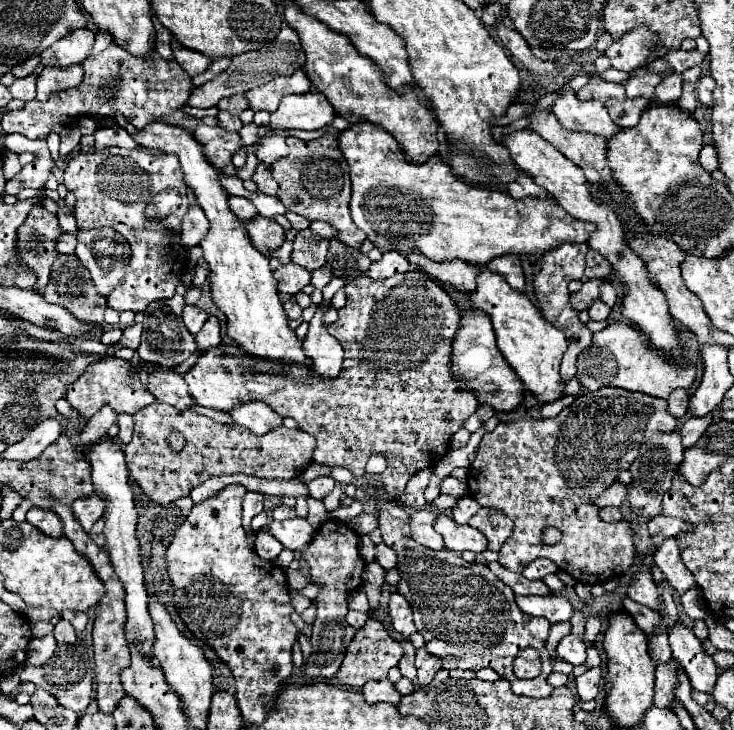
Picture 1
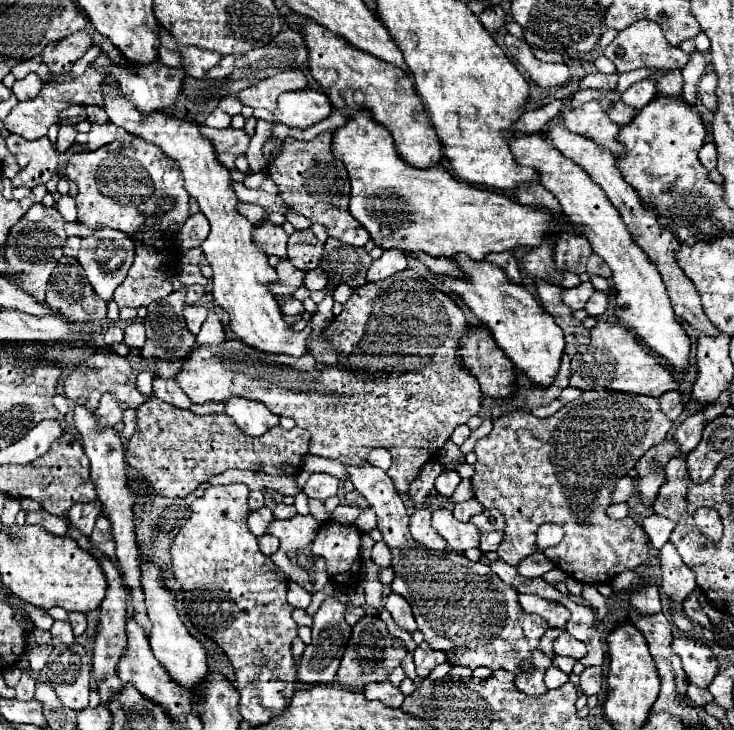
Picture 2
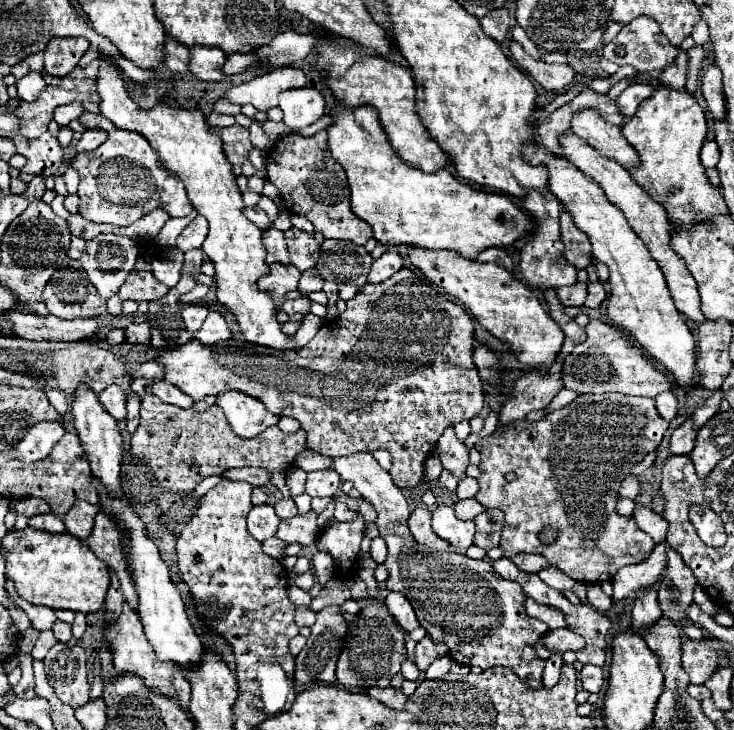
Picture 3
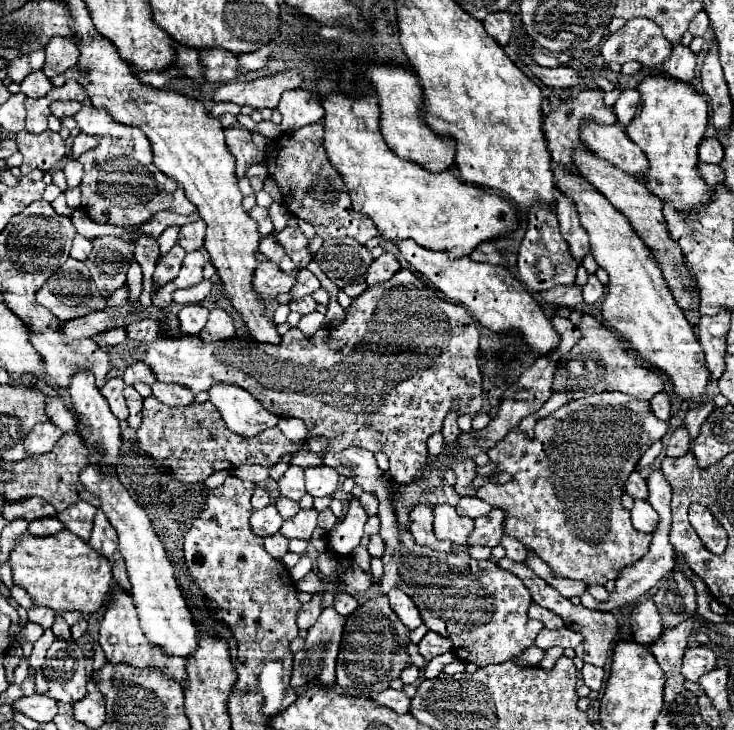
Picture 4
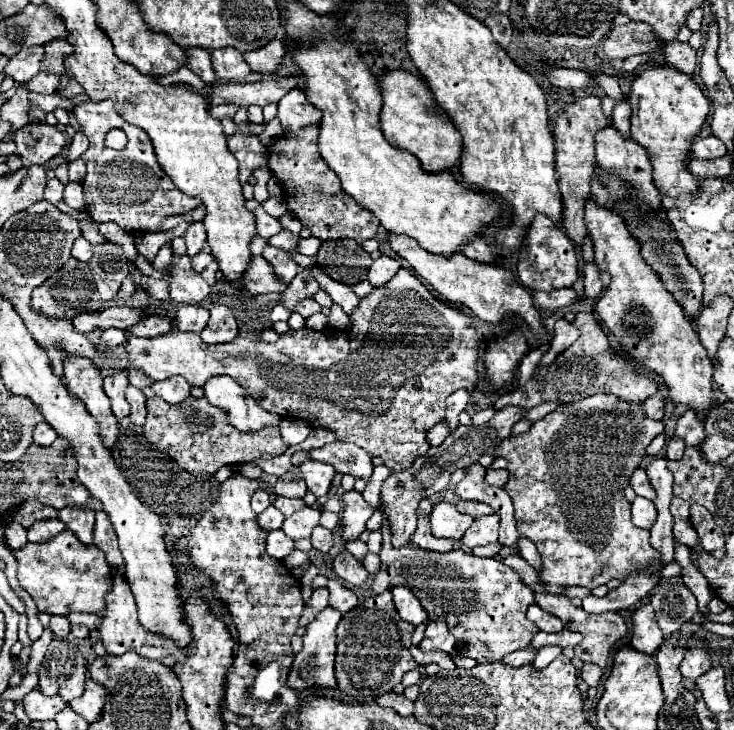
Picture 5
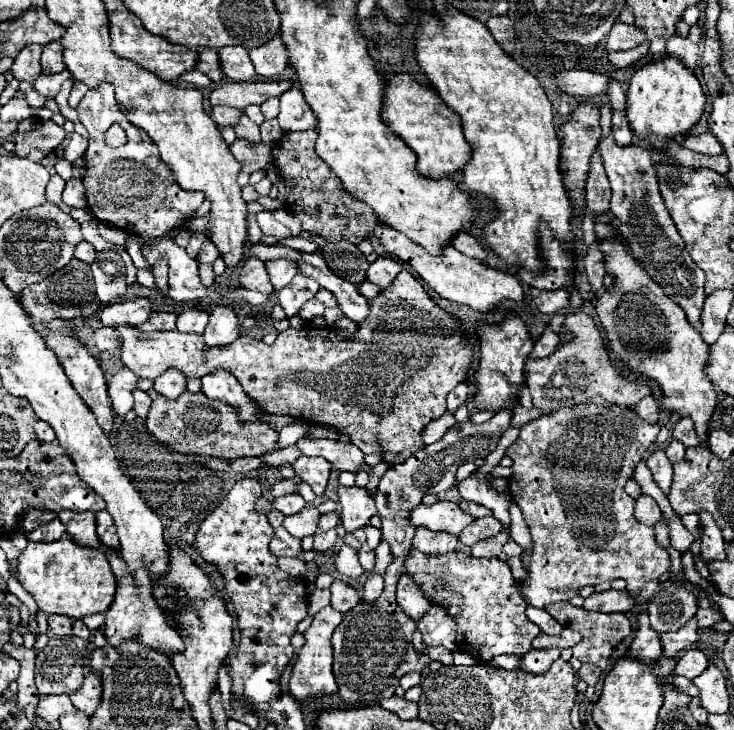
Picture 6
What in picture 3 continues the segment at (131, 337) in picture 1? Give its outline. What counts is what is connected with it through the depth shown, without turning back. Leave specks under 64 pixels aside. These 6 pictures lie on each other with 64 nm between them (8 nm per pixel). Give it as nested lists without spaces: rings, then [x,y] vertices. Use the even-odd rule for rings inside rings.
[[[132,322],[126,328],[126,342],[130,342],[130,344],[148,344],[150,342],[150,324],[148,322],[142,322],[142,324]]]

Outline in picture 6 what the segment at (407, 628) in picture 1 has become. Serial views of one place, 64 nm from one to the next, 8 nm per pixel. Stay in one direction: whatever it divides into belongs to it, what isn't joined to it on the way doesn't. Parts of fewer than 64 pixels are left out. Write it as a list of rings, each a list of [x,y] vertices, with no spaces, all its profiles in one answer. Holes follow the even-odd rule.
[[[404,574],[398,580],[396,602],[402,608],[402,612],[412,620],[420,620],[420,616],[424,616],[424,612],[428,612],[430,608],[430,602],[422,596],[420,588],[414,584],[414,580],[408,574]]]

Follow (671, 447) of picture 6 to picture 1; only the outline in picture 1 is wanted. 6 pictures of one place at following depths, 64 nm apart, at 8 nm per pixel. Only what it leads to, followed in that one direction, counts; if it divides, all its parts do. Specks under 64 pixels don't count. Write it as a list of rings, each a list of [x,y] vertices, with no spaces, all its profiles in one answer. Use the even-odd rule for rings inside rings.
[[[712,414],[704,416],[704,418],[688,418],[688,420],[682,424],[682,428],[680,428],[684,448],[694,446],[694,444],[698,442],[698,438],[706,432],[706,428],[712,424],[712,420],[714,420]]]

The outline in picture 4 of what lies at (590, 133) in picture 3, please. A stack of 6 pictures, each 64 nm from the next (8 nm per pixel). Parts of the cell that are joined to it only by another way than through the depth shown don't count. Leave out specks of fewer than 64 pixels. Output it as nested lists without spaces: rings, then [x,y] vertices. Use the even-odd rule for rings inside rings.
[[[584,122],[580,138],[596,156],[608,160],[618,168],[624,168],[628,174],[644,182],[642,174],[648,170],[648,160],[644,152],[624,134],[624,128],[620,128],[620,124],[606,126],[598,122]]]

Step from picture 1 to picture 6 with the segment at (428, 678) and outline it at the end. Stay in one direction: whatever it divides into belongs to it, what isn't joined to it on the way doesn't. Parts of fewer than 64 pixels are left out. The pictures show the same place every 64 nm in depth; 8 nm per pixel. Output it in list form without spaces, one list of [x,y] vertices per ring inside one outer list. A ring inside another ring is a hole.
[[[430,606],[428,614],[418,620],[418,630],[422,632],[424,646],[444,646],[450,652],[456,650],[456,620],[452,620],[442,606]]]

